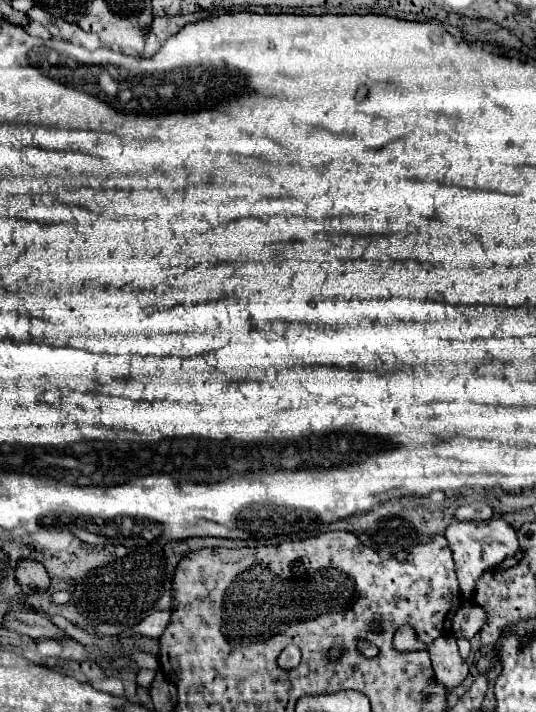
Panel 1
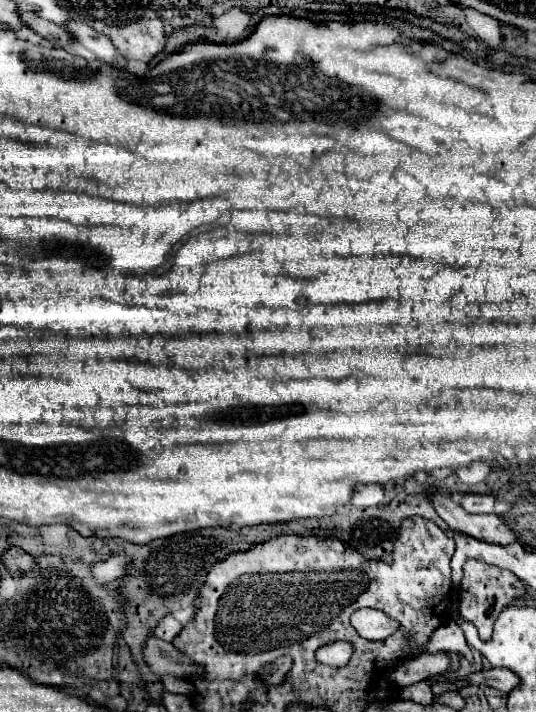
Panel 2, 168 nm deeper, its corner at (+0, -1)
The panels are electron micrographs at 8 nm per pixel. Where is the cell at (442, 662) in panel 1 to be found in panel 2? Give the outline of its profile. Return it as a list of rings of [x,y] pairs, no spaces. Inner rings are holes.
[[[424,653],[420,657],[410,657],[396,667],[392,673],[392,681],[398,687],[414,685],[428,677],[444,677],[450,671],[450,655],[448,653]]]

